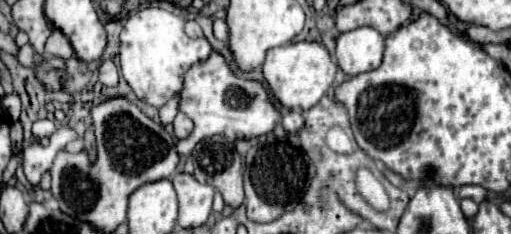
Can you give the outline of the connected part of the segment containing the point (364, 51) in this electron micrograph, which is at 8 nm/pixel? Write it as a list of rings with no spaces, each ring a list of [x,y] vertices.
[[[368,25],[342,33],[336,41],[338,67],[350,77],[376,69],[382,61],[382,53],[384,37]]]

